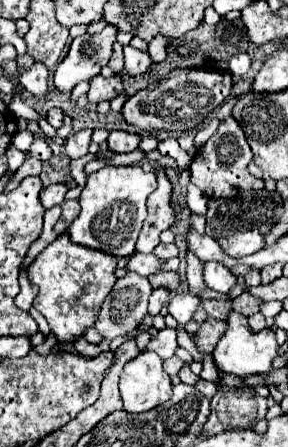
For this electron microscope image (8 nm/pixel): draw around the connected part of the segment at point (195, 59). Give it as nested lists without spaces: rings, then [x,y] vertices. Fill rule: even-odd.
[[[221,19],[217,25],[201,23],[199,27],[191,29],[185,35],[181,35],[179,39],[173,39],[167,45],[167,57],[161,63],[153,63],[147,73],[137,75],[137,77],[125,77],[127,95],[137,93],[139,89],[149,87],[155,81],[161,81],[167,73],[171,73],[177,67],[185,67],[185,69],[217,69],[217,71],[221,69],[221,71],[227,71],[227,61],[233,55],[237,55],[237,53],[245,53],[247,47],[249,47],[249,37],[245,33],[245,25],[243,25],[241,19],[233,19],[233,21]]]

